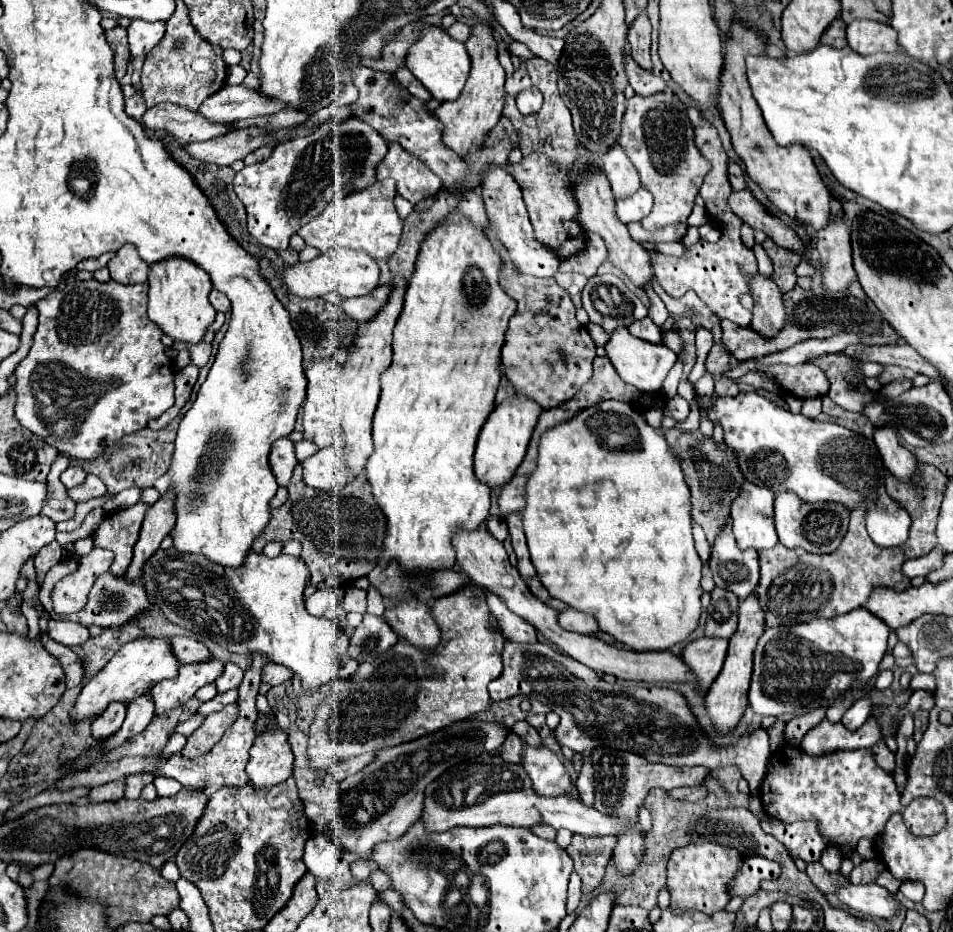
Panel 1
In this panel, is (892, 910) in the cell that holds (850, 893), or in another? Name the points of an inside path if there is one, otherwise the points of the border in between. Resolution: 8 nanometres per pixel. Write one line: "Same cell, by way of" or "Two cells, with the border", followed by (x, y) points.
Same cell, by way of (871, 898)

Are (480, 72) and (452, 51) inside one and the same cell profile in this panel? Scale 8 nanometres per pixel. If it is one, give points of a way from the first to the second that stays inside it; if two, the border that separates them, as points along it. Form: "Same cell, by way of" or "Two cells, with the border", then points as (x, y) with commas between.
Two cells, with the border (442, 103), (444, 101), (456, 100), (465, 89), (469, 72), (471, 71), (471, 59), (469, 54), (467, 54), (464, 43)

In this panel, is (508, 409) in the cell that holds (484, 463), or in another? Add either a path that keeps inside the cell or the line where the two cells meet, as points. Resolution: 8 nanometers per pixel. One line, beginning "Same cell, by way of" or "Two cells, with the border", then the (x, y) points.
Same cell, by way of (495, 446), (504, 418)

